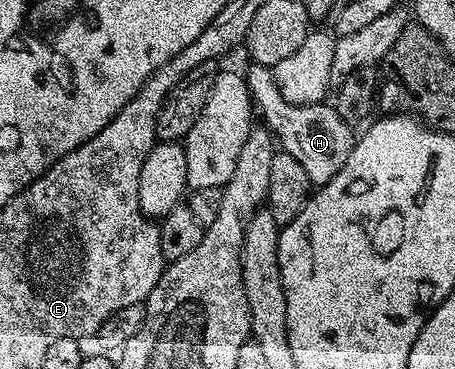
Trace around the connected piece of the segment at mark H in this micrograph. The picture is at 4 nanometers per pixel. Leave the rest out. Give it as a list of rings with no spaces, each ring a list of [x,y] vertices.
[[[250,65],[250,70],[244,71],[245,83],[249,85],[249,94],[254,100],[256,109],[265,119],[264,125],[270,134],[275,136],[275,142],[284,153],[295,156],[307,172],[310,183],[320,188],[328,184],[347,164],[347,156],[351,156],[355,134],[354,127],[345,122],[339,116],[336,108],[329,104],[318,104],[316,106],[296,106],[283,96],[277,87],[277,81],[273,78],[270,67]]]

